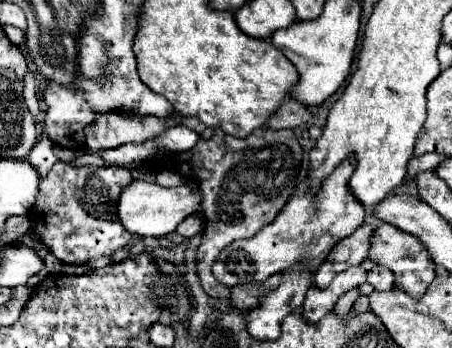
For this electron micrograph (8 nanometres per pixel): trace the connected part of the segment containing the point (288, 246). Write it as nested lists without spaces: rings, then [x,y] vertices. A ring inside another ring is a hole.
[[[347,159],[333,171],[331,177],[327,177],[327,181],[323,181],[315,197],[307,193],[301,199],[291,199],[271,225],[265,225],[251,239],[233,241],[227,245],[213,263],[211,271],[215,279],[227,287],[239,283],[261,283],[267,281],[273,273],[285,271],[295,263],[307,263],[311,269],[317,269],[321,263],[325,263],[335,243],[349,237],[365,221],[365,209],[355,201],[347,187],[353,169],[355,161]]]

